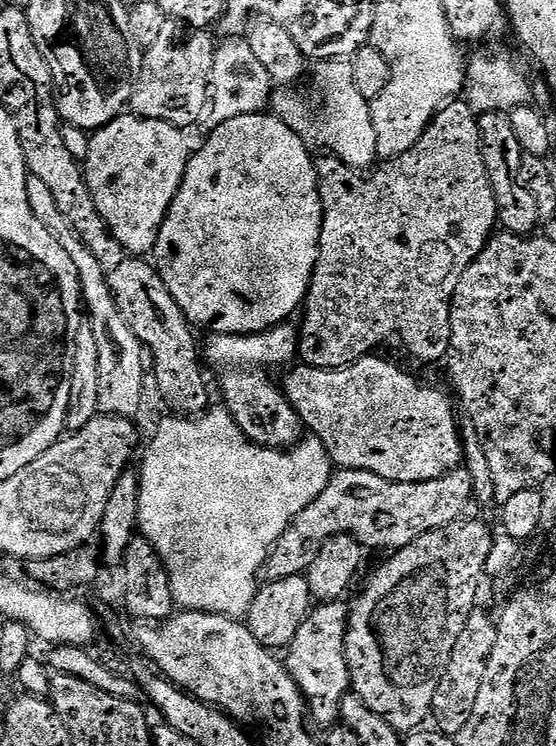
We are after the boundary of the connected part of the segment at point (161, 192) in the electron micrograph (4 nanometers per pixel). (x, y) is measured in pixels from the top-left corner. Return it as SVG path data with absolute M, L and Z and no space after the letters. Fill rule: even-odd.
M131 114L111 120L104 128L91 133L90 154L86 154L82 161L82 171L84 180L88 183L90 198L94 200L94 206L113 239L137 258L147 257L155 249L162 222L168 216L184 172L188 169L190 147L188 148L187 142L184 141L184 136L185 133L172 124L161 120L142 120Z

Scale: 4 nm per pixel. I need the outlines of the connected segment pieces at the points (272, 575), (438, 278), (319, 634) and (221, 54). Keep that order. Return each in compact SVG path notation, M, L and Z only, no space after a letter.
M464 466L426 482L398 482L382 478L378 474L345 468L337 471L326 490L322 490L322 494L318 494L318 498L314 498L314 502L310 502L310 506L306 506L306 510L302 510L302 514L298 514L290 522L290 526L280 535L278 542L269 552L263 571L268 580L305 575L314 558L318 558L325 542L337 538L351 538L365 550L385 548L385 553L391 554L398 548L410 546L414 538L422 538L422 534L430 530L438 530L450 522L461 519L465 506L472 499L472 480Z
M457 98L453 100L433 118L430 126L422 134L422 138L418 138L418 142L409 152L385 159L371 173L373 176L368 181L364 181L360 177L363 175L347 168L337 156L324 154L321 157L316 160L316 176L320 180L320 201L324 211L324 221L320 231L320 249L316 259L316 269L312 275L312 285L309 286L308 294L304 297L302 305L304 321L299 321L298 324L300 334L299 359L303 363L309 364L311 368L335 368L339 370L349 367L363 356L373 355L379 344L384 344L387 340L397 340L414 359L421 360L424 364L436 364L439 360L441 363L452 349L450 310L452 309L454 290L458 290L458 282L462 278L462 274L466 274L470 262L474 262L474 258L478 258L480 251L488 245L488 241L492 239L494 229L498 224L494 190L488 177L484 156L480 153L480 121L477 113L467 99Z
M344 602L313 607L286 649L286 667L290 678L294 678L298 690L304 696L311 723L316 723L323 730L331 729L337 723L340 703L344 696L349 695L352 683L344 653L349 611L349 605Z
M232 38L217 49L216 57L212 63L212 74L208 82L208 107L202 117L205 129L211 130L230 122L234 118L243 116L258 116L265 111L264 108L273 99L274 85L268 71L254 50L250 50L247 39Z

